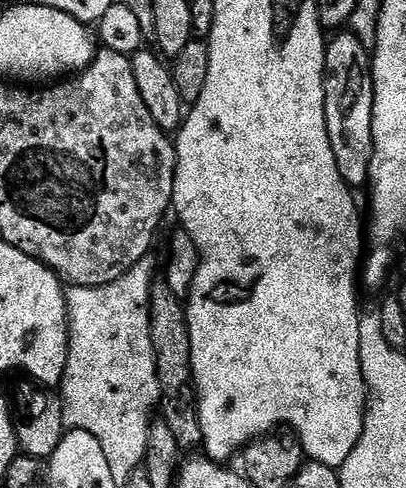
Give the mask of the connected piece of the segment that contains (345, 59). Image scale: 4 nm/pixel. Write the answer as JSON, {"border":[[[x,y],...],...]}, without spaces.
{"border":[[[344,30],[327,41],[324,49],[324,105],[326,130],[338,162],[338,170],[349,188],[359,190],[368,184],[368,171],[374,150],[374,86],[369,49],[351,31]]]}

